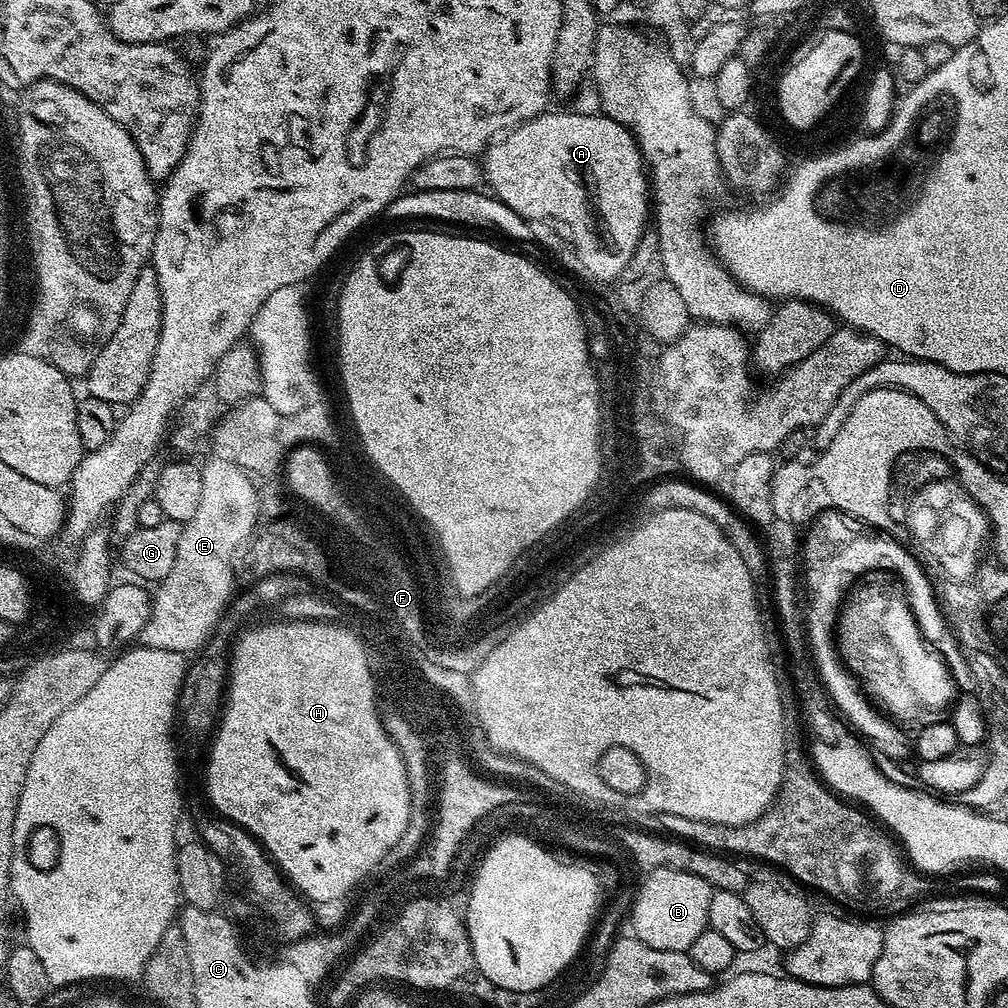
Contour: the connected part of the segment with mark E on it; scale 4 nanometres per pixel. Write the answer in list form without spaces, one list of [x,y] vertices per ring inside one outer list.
[[[219,458],[210,460],[202,468],[204,477],[198,510],[194,518],[182,525],[178,558],[170,574],[159,581],[157,588],[160,589],[155,589],[152,597],[152,613],[138,637],[139,643],[149,648],[185,654],[196,654],[203,649],[234,599],[236,567],[243,556],[245,559],[258,528],[256,515],[262,512],[261,497],[252,485],[253,477],[239,463]]]

